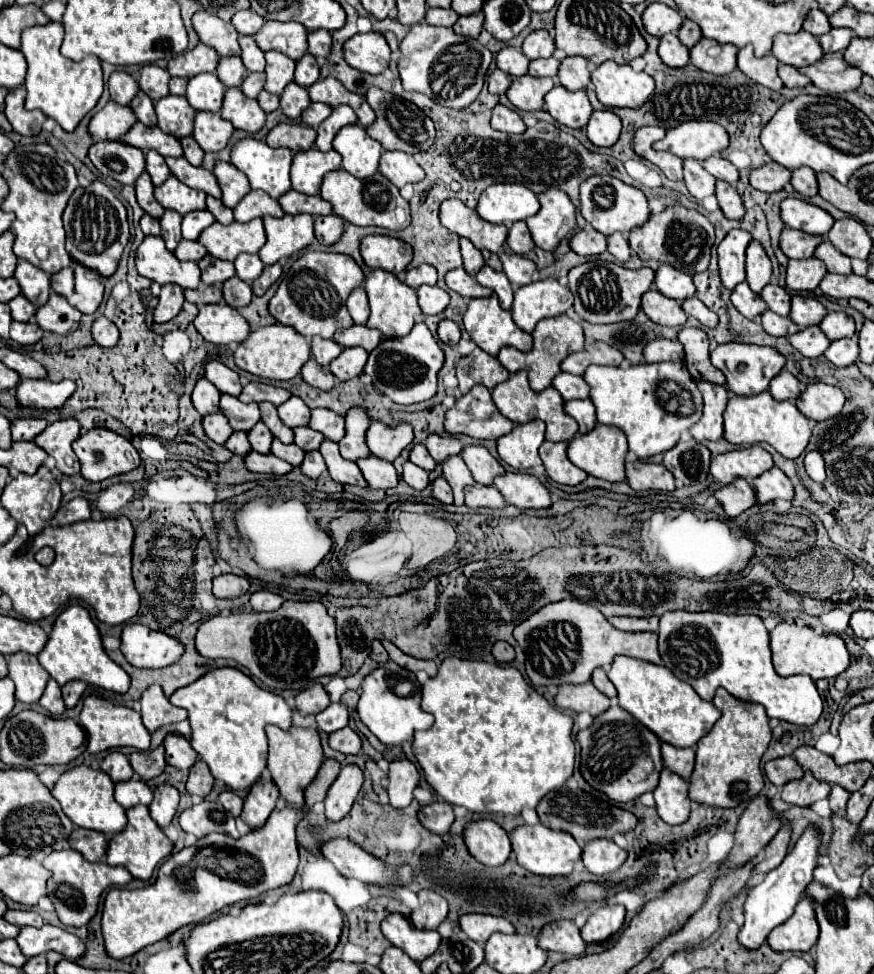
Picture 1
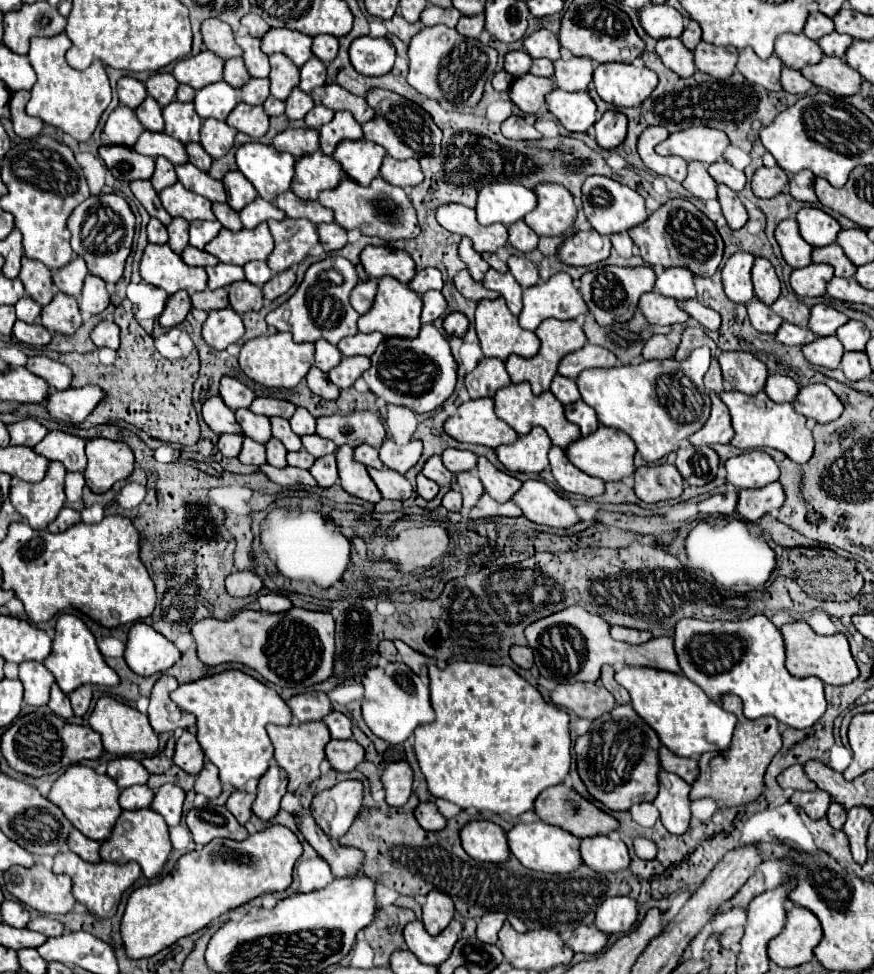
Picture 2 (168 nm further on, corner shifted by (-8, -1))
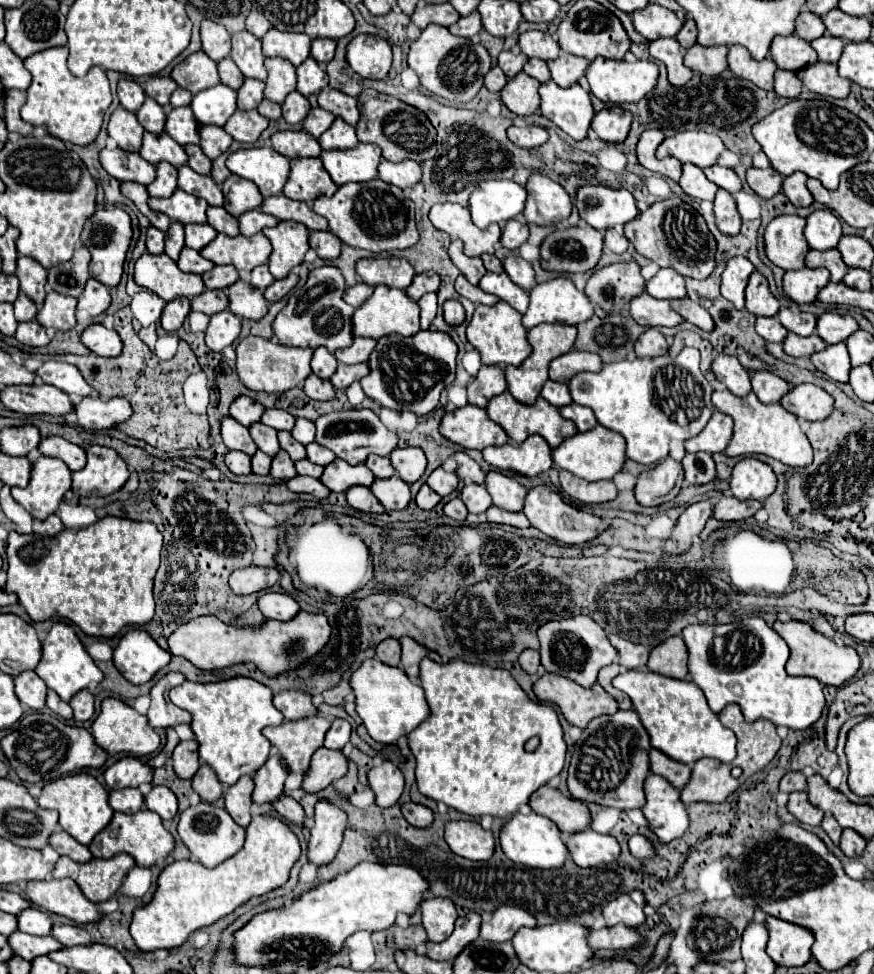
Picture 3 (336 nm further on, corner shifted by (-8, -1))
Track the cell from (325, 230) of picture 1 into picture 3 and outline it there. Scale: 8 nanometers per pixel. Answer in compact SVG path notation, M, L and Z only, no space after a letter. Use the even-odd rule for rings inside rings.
M329 230L311 232L309 246L319 254L319 258L337 258L341 254L341 240L337 240Z

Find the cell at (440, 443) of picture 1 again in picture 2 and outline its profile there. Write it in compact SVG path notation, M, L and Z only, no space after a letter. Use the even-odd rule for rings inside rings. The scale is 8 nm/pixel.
M447 448L443 452L443 464L449 472L459 474L459 472L471 472L477 468L477 456L473 452L467 450L455 450L455 448Z

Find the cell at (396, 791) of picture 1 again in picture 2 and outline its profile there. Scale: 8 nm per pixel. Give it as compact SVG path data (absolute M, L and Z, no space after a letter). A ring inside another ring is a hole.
M391 762L381 772L381 782L385 788L385 802L389 806L403 806L411 794L413 770L407 762Z

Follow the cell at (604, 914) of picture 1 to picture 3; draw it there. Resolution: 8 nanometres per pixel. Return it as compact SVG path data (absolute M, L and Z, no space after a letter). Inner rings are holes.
M639 890L621 894L619 898L615 898L613 902L609 902L603 908L603 918L607 926L615 926L615 924L625 924L629 928L637 928L645 922L645 896Z

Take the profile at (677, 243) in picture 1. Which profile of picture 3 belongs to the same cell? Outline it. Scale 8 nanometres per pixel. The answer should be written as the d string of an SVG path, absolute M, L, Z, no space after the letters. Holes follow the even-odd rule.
M669 198L655 202L635 220L625 224L625 236L635 250L659 264L661 268L673 268L689 278L707 278L715 270L715 238L707 228L703 216L681 198Z

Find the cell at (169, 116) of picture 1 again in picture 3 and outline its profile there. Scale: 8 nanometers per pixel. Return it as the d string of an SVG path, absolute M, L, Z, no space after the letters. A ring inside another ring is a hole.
M189 106L171 108L167 112L167 124L165 132L181 146L187 144L199 144L199 122L195 120Z

